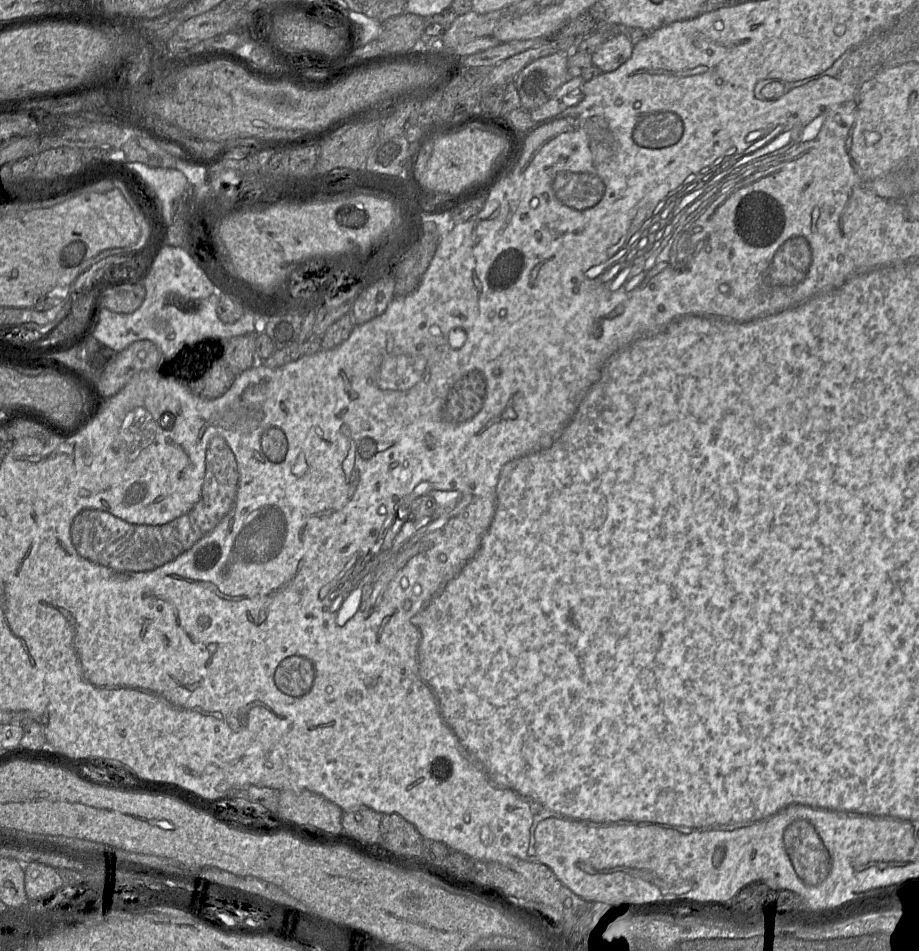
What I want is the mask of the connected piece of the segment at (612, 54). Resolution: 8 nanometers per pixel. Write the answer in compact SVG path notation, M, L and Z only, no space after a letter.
M627 32L612 35L592 54L593 66L603 73L615 71L630 58L632 50Z

